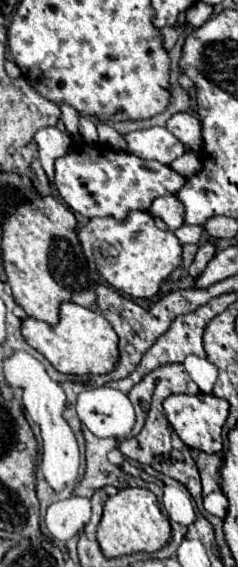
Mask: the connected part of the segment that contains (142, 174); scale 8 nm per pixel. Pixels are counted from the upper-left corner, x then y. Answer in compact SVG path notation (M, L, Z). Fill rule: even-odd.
M84 145L80 149L72 149L68 155L56 159L54 173L54 185L60 197L72 211L88 219L126 219L128 211L146 211L152 199L160 195L172 195L186 183L186 179L168 165L158 161L144 161L126 151L110 151L102 145Z

